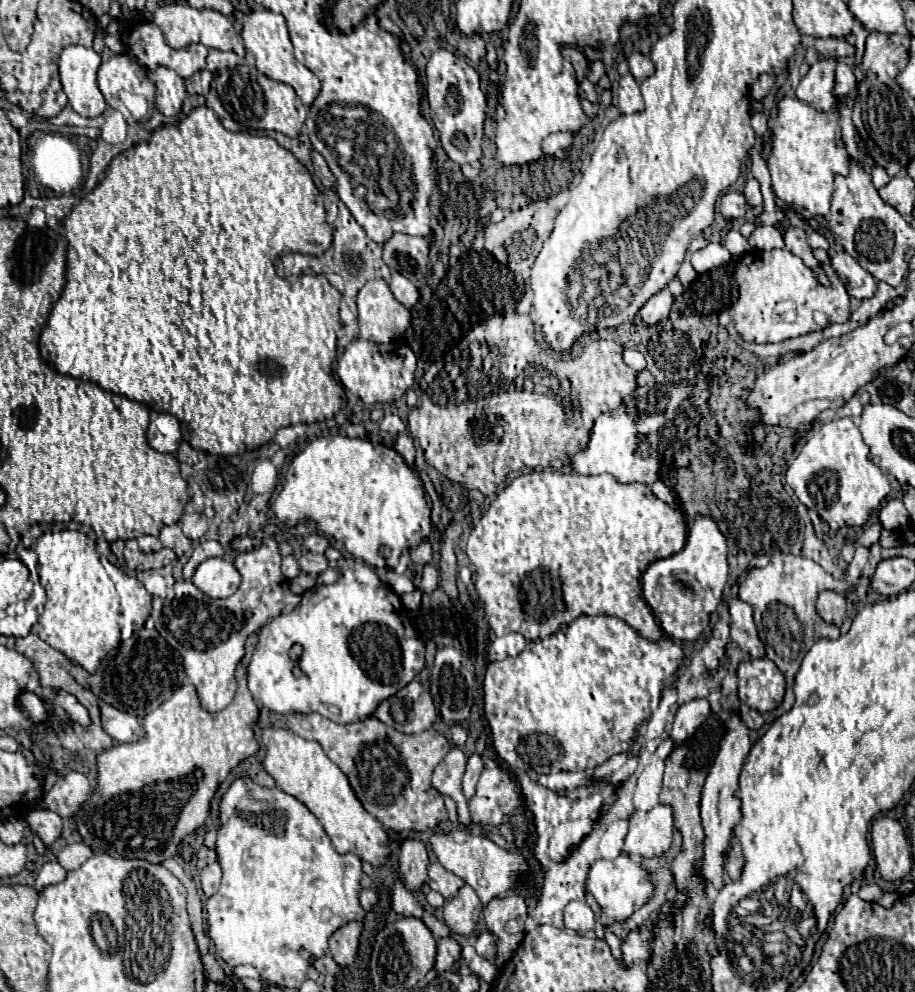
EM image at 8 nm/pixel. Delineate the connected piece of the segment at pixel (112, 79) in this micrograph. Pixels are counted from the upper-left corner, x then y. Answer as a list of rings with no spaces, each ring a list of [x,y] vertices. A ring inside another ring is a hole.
[[[117,54],[103,62],[97,72],[97,84],[107,104],[115,110],[121,108],[119,90],[129,90],[133,94],[141,94],[149,104],[155,100],[155,86],[147,78],[147,70],[137,64],[129,54]]]

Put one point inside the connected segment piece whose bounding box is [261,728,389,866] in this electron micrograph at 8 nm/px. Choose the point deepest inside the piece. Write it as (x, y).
(299, 767)

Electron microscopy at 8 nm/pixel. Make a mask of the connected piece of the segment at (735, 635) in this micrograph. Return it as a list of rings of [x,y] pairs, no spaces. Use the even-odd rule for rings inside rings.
[[[733,598],[729,600],[729,612],[731,612],[731,640],[737,642],[739,648],[753,658],[765,656],[765,646],[757,636],[753,610],[749,608],[749,604],[741,602],[739,598]]]

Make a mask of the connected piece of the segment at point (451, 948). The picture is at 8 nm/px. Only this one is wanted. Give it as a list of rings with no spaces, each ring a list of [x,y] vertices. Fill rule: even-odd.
[[[443,938],[438,941],[437,955],[435,960],[435,970],[445,972],[453,966],[453,962],[459,958],[461,948],[452,938]]]

